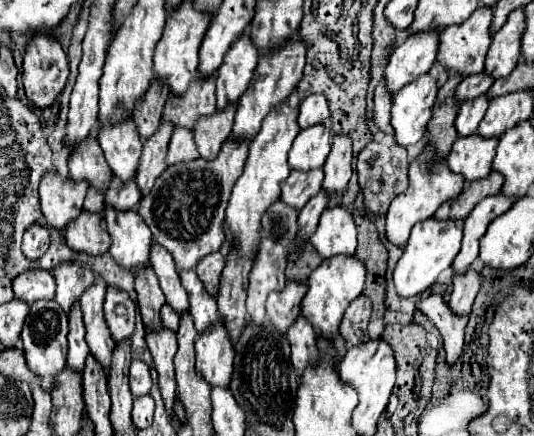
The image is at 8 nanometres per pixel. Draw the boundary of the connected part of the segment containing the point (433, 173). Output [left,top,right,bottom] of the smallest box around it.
[386,144,464,246]

